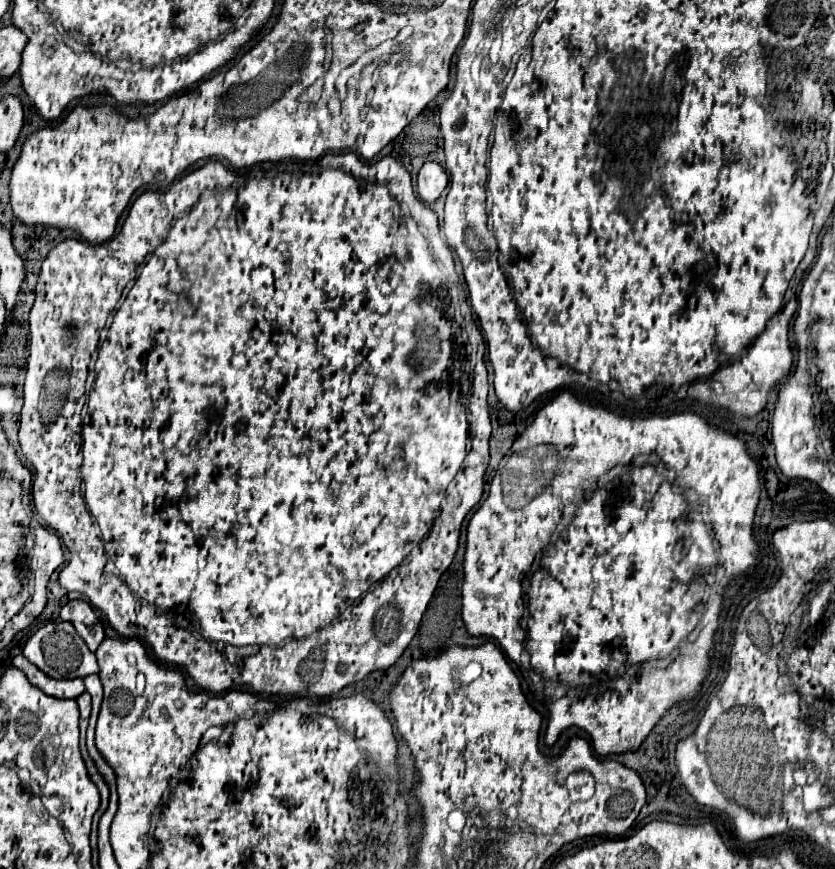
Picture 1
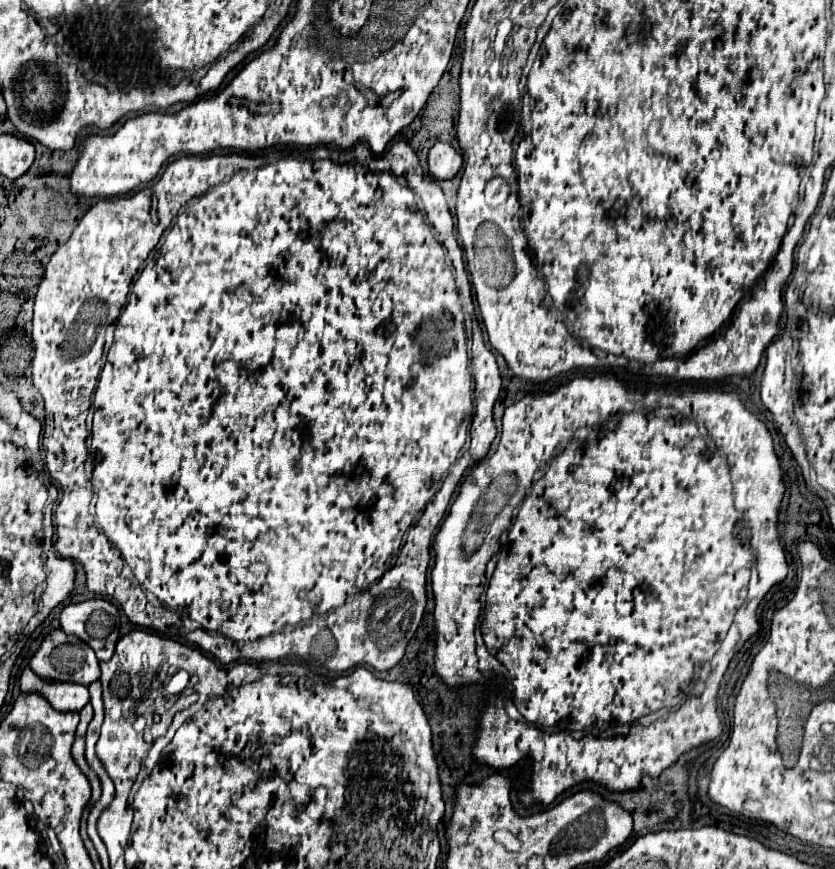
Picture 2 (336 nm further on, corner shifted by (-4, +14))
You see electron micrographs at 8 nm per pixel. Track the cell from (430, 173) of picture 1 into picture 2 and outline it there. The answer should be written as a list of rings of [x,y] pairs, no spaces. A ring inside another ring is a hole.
[[[435,142],[429,152],[429,172],[435,180],[451,180],[463,166],[463,154],[445,142]]]

